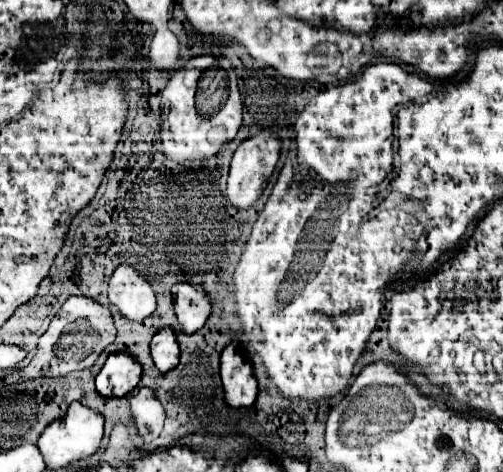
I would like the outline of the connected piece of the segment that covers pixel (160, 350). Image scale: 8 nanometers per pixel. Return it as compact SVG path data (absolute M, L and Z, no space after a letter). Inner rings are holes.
M165 327L161 329L153 341L151 341L151 357L159 373L167 373L169 369L175 369L179 363L179 345L173 335L173 329Z

